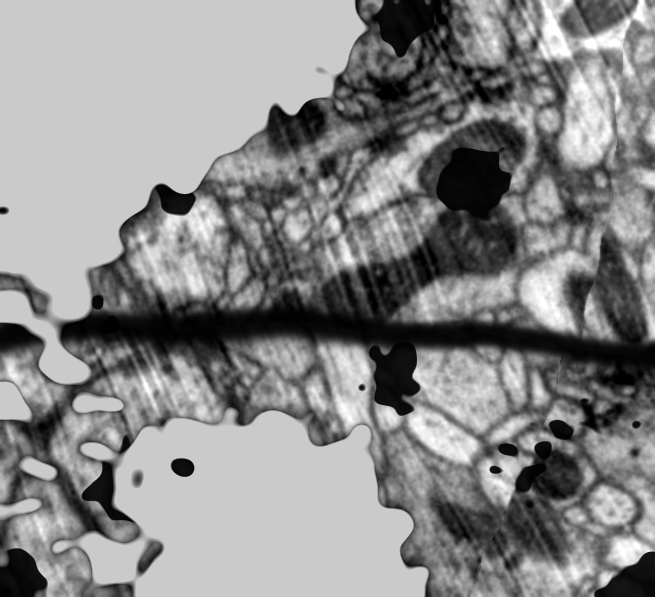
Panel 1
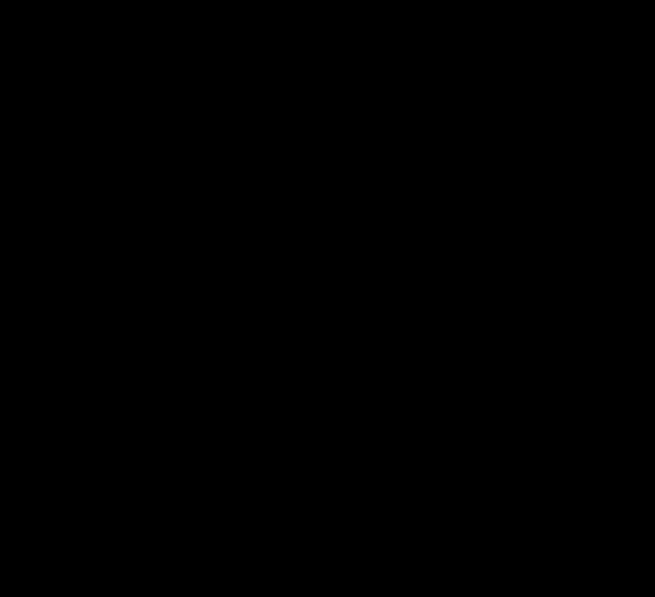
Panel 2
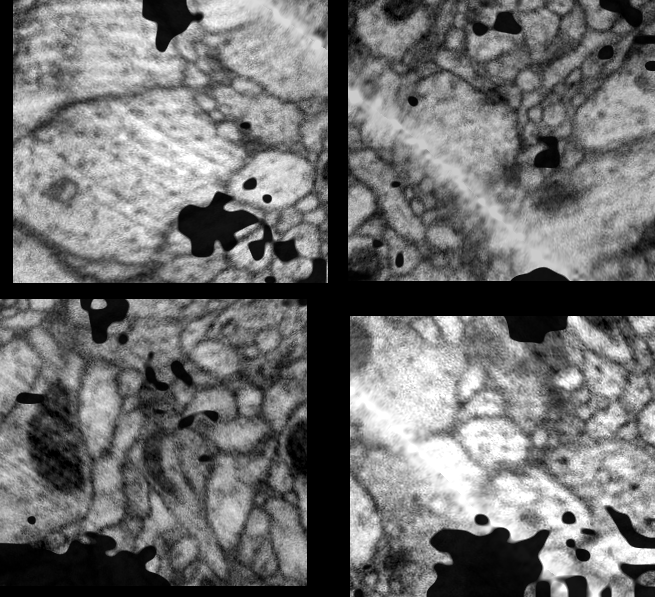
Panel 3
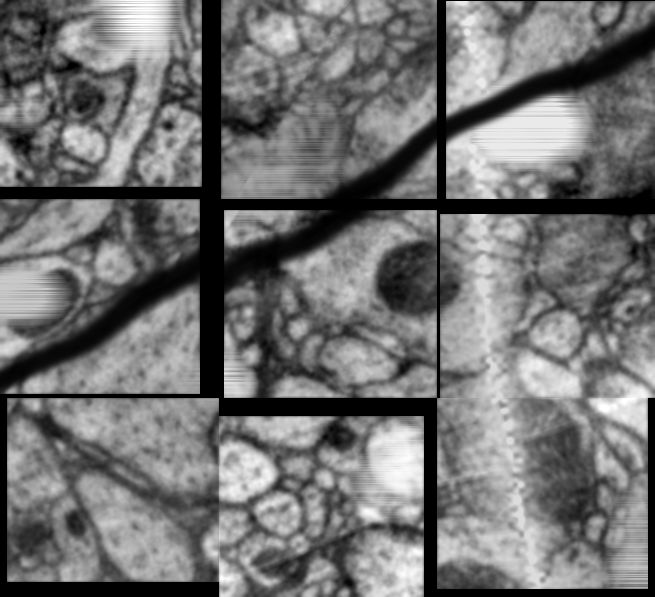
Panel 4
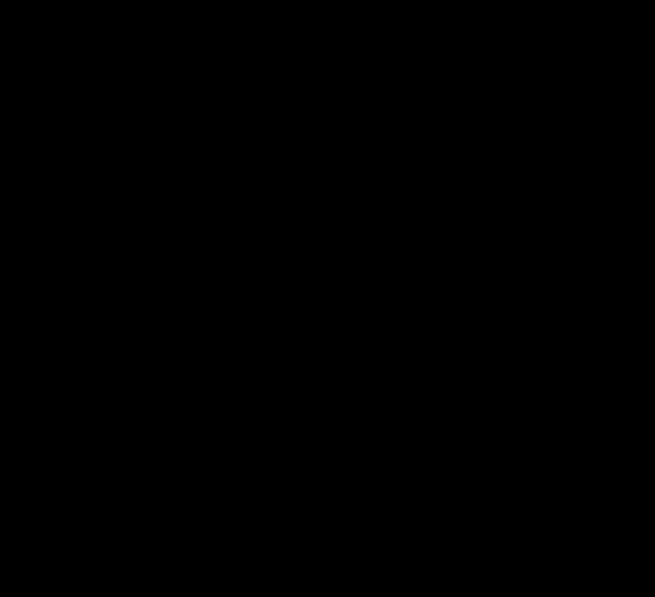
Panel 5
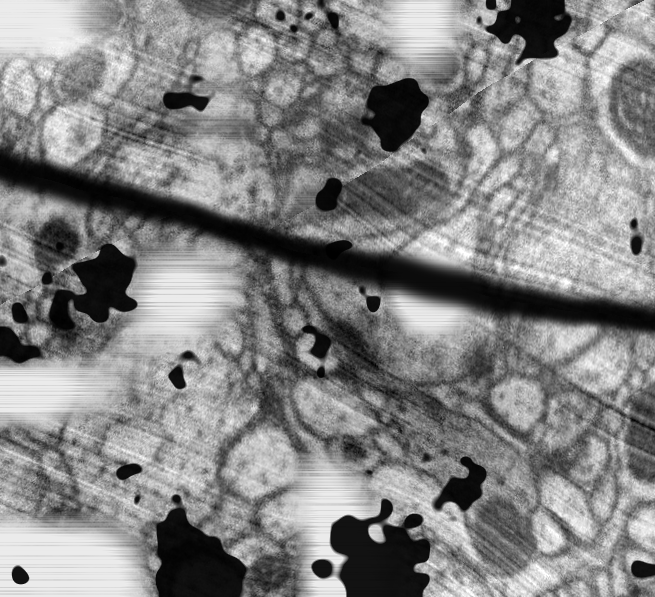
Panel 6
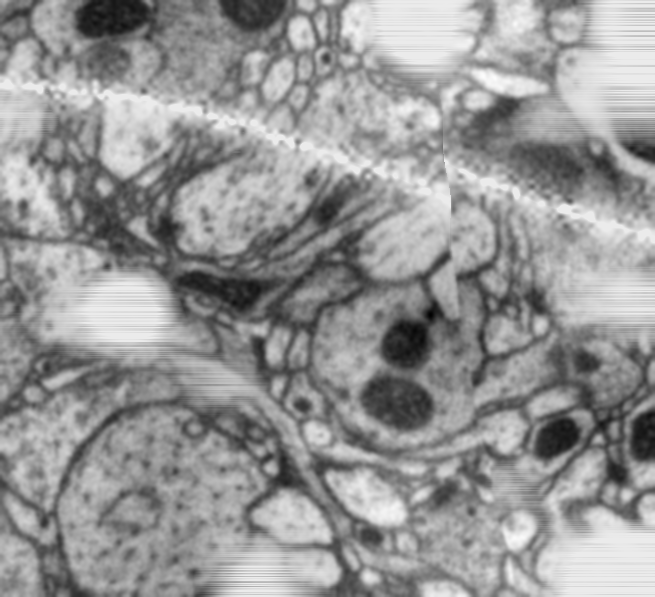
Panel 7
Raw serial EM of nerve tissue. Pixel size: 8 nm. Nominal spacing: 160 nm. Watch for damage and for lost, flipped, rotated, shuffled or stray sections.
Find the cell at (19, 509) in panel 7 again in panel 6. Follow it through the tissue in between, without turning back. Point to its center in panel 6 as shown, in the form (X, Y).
(57, 475)

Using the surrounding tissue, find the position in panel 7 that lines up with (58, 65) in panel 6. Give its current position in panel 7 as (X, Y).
(66, 55)

